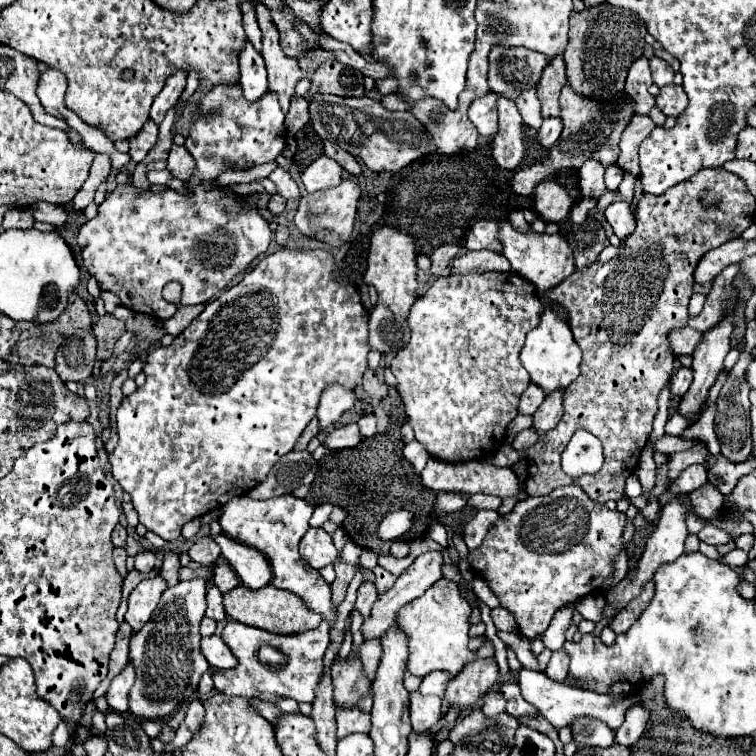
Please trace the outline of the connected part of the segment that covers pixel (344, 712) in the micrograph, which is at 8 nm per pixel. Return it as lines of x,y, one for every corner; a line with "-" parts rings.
358,706
356,708
338,708
336,710
336,738
344,738
354,732
370,732
370,714
362,712

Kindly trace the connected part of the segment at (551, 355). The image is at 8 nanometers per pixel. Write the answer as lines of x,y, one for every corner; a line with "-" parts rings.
554,308
554,310
544,310
542,312
542,320
540,326
530,330
526,336
526,344
520,352
520,360
524,364
524,368
530,374
530,380
540,386
544,390
544,394
552,394
556,390
564,390
568,388
576,376
580,374
580,360
582,360
582,352
578,348
578,344
572,338
570,326
566,322
566,312
562,308

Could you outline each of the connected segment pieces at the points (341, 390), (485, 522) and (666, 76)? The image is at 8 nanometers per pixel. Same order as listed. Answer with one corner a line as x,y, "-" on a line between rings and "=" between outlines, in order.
330,384
326,392
322,394
320,406
318,406
318,418
320,418
320,430
328,430
346,410
350,410
356,402
354,390
342,386
342,384
=
478,510
478,514
464,528
464,542
468,540
468,550
474,550
482,544
488,528
494,524
498,516
500,514
494,510
=
656,56
650,58
650,70
652,70
654,84
660,86
660,88
666,86
666,84
670,84
672,78
674,78
674,70
670,68
670,64
664,62
664,60
660,60
660,58
656,58

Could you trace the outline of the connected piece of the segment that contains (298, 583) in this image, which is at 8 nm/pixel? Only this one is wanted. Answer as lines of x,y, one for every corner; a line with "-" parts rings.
290,494
268,498
268,500
252,500
250,496
236,496
230,502
224,504
224,514
218,520
224,534
234,538
236,542
248,544
256,550
260,550
268,560
272,568
272,586
280,590
288,590
302,598
306,608
312,612
320,612
324,620
334,628
336,622
336,606
332,604
332,592
330,586
324,582
324,578
318,574
318,570
306,566
306,562
298,554
300,538
306,534
308,520
312,516
312,506
306,504
300,498
294,498

